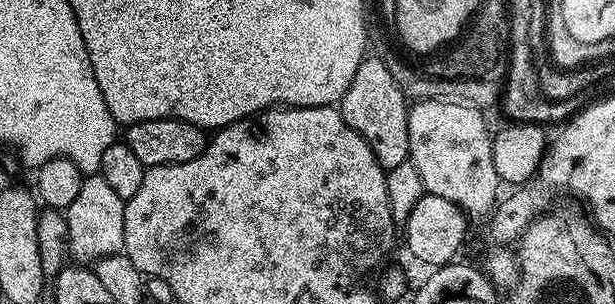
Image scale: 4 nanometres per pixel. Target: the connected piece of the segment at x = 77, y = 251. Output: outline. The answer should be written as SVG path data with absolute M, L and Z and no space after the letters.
M89 175L79 187L79 195L64 209L69 232L68 256L77 263L92 263L101 257L124 250L123 215L125 203L100 175Z

